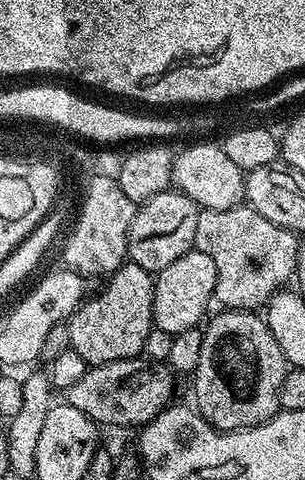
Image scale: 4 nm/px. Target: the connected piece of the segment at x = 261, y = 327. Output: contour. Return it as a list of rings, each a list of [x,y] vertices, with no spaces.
[[[223,309],[202,328],[201,357],[197,357],[194,406],[220,431],[255,427],[280,410],[279,390],[289,364],[269,333],[267,320],[255,311]]]

